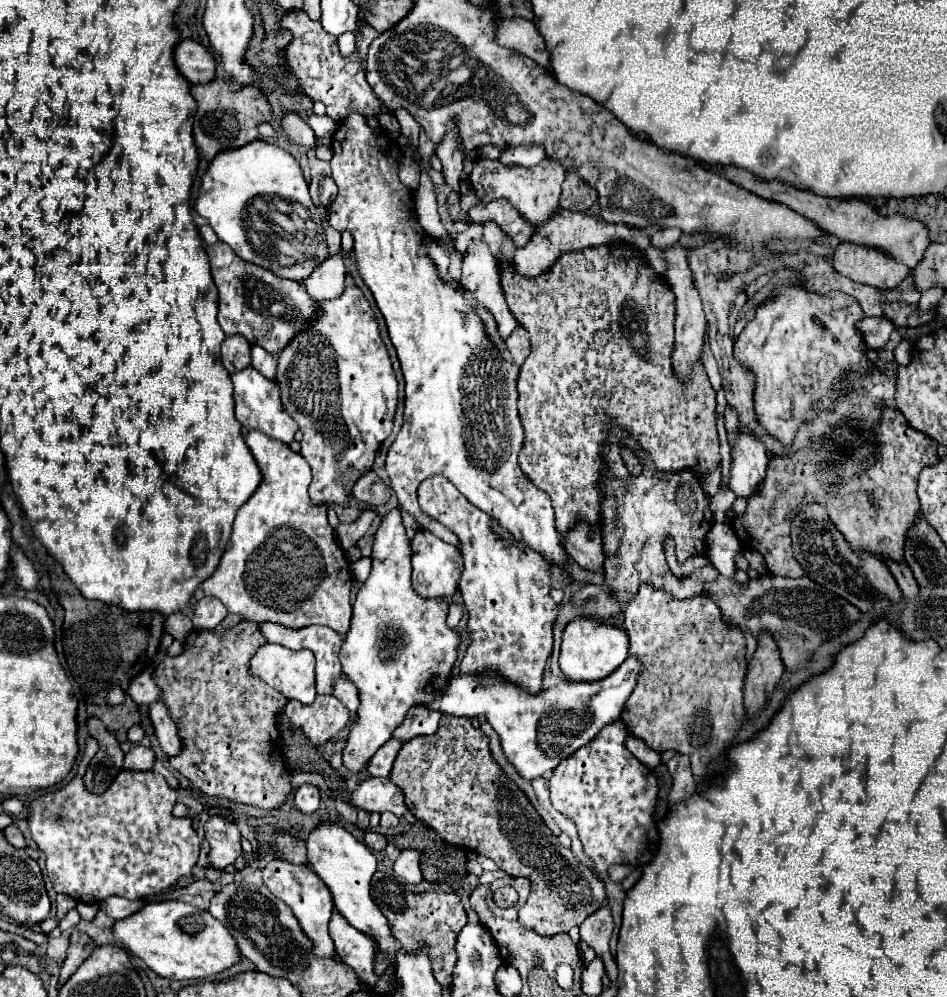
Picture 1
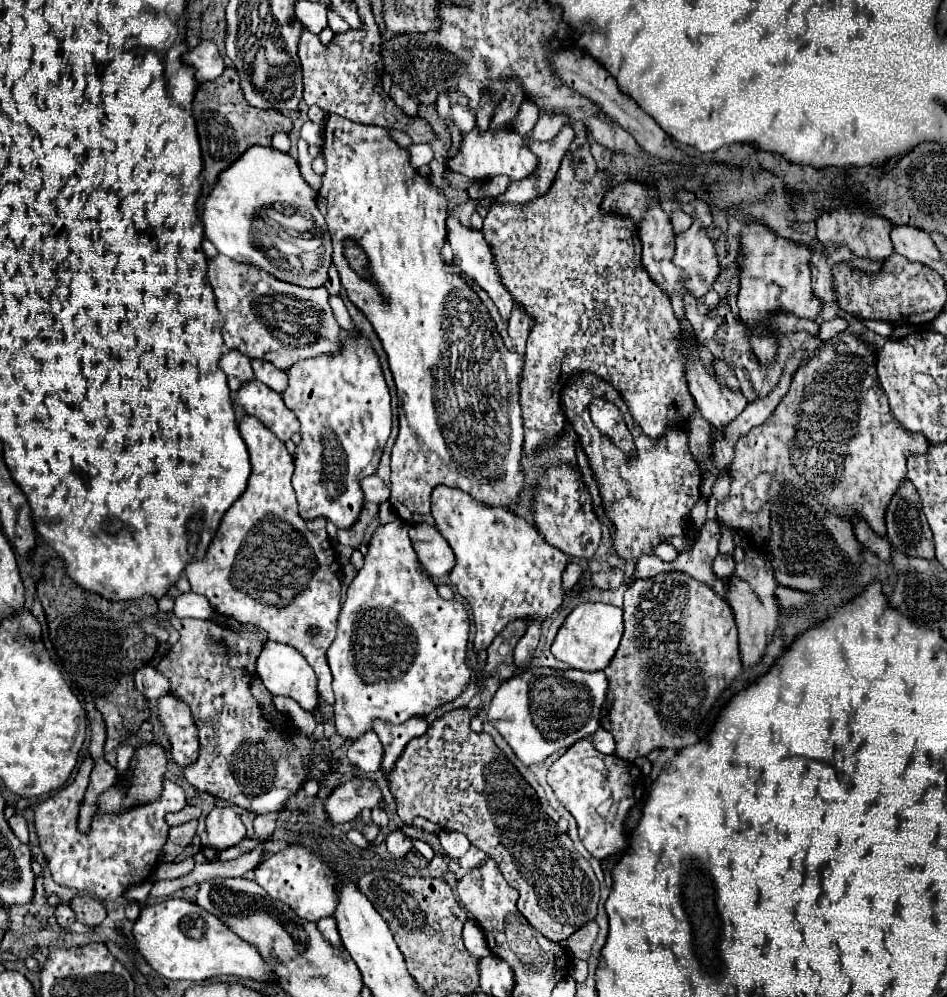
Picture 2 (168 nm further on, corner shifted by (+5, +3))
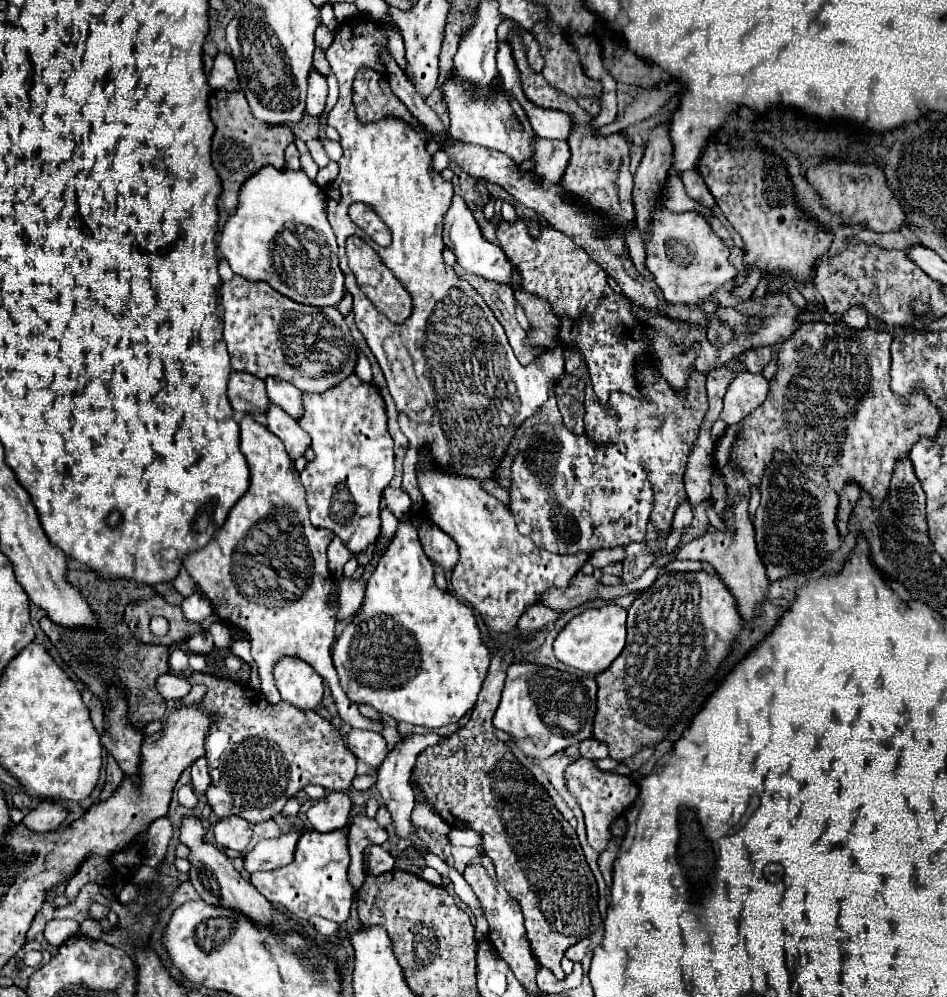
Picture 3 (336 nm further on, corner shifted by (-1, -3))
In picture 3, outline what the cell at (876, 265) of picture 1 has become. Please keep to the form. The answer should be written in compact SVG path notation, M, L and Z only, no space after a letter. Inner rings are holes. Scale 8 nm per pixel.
M827 162L807 170L813 190L819 194L821 206L837 214L843 226L863 224L873 232L899 232L905 228L905 214L889 190L883 172L873 164L837 164Z

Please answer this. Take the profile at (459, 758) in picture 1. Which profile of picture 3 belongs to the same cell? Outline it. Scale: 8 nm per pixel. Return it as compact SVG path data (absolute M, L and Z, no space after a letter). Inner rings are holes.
M499 650L489 666L489 674L483 682L483 688L479 692L477 706L473 708L473 714L469 722L459 728L455 734L441 738L437 746L425 748L415 762L411 780L413 788L421 792L425 802L429 802L435 812L451 826L451 828L471 828L477 834L481 834L483 852L493 860L497 870L499 884L515 898L519 900L525 916L525 930L527 938L531 942L533 954L537 956L539 964L553 970L557 980L565 980L565 972L561 970L561 958L565 956L565 950L579 940L591 936L595 928L603 922L597 900L597 882L595 876L583 856L583 850L579 846L577 834L571 828L567 820L559 814L559 810L553 806L549 794L545 788L533 778L533 774L517 762L513 754L509 754L509 748L505 742L497 740L493 734L493 714L501 700L501 690L505 682L505 672L511 664L511 652Z

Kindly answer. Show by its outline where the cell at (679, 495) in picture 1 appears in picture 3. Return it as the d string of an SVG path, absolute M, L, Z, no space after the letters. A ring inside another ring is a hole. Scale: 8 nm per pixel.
M573 348L565 350L565 372L585 382L585 434L589 436L591 442L597 442L597 444L623 442L627 448L628 458L640 460L653 486L655 504L651 510L651 524L659 532L669 534L677 506L687 502L683 476L685 476L689 454L693 452L695 440L699 436L699 428L709 408L707 390L705 390L705 374L695 370L687 384L687 396L681 396L665 382L665 378L661 378L661 374L651 364L641 364L637 378L643 386L645 400L641 402L637 398L631 398L629 394L611 392L609 406L601 406L593 392L587 366L581 354Z

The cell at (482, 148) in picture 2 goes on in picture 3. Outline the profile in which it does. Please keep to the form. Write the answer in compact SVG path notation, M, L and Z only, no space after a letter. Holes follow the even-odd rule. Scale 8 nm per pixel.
M451 78L445 84L443 94L445 94L445 102L449 106L449 118L451 118L449 134L455 140L461 140L467 144L479 144L483 148L503 152L509 158L513 158L515 164L521 164L523 160L527 160L531 156L533 130L531 130L525 110L511 94L497 92L495 100L491 104L487 104L487 88L479 96L475 96L467 84L459 84L455 78Z

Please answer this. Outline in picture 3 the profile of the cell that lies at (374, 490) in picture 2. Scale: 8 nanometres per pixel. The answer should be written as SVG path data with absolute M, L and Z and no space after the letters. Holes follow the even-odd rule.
M387 486L387 488L383 490L383 500L385 500L387 508L389 508L399 520L407 518L409 508L411 508L411 500L409 500L409 496L407 496L401 488L391 488L391 486Z

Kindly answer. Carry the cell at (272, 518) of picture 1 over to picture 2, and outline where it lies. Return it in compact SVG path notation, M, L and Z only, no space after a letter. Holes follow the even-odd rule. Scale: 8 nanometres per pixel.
M245 416L239 422L241 438L247 444L247 452L251 458L251 476L247 490L241 494L241 498L225 512L219 530L215 538L211 540L207 554L203 560L189 562L185 568L185 576L189 578L191 590L195 594L207 596L209 604L225 616L235 618L239 624L251 624L267 632L267 640L275 640L281 644L289 644L297 648L305 660L311 664L319 678L319 694L327 704L335 704L335 696L331 690L331 672L327 664L327 648L331 640L335 638L337 630L337 616L341 610L341 582L339 572L333 568L339 568L335 550L327 538L325 532L325 520L303 520L297 512L297 498L295 490L291 486L293 476L293 458L287 452L285 444L281 440L275 440L267 428L255 416ZM317 628L323 632L323 638L311 638L311 630Z

